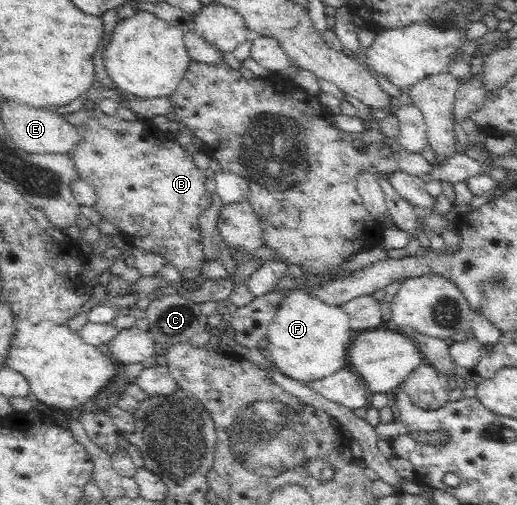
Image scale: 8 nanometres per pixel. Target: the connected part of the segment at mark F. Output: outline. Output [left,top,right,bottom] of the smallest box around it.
[265,285,352,383]

